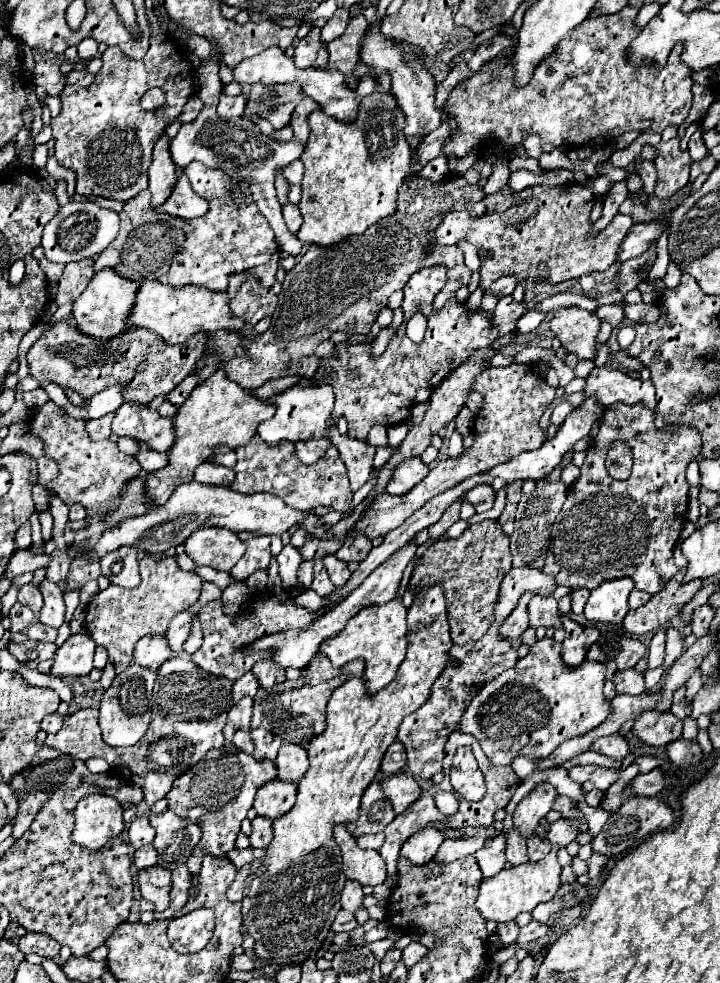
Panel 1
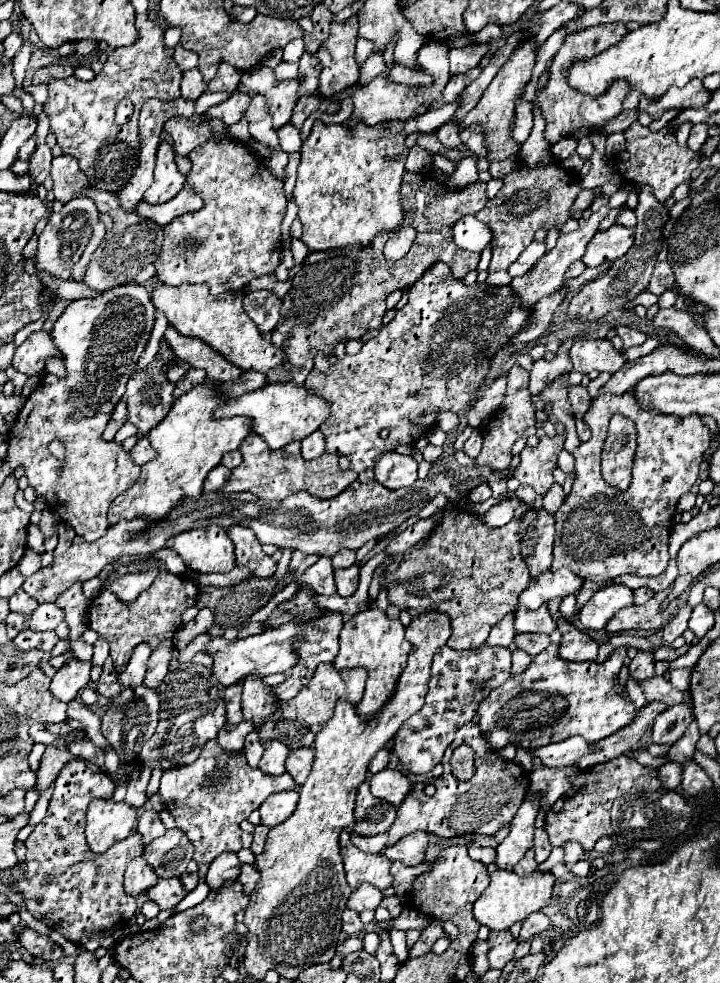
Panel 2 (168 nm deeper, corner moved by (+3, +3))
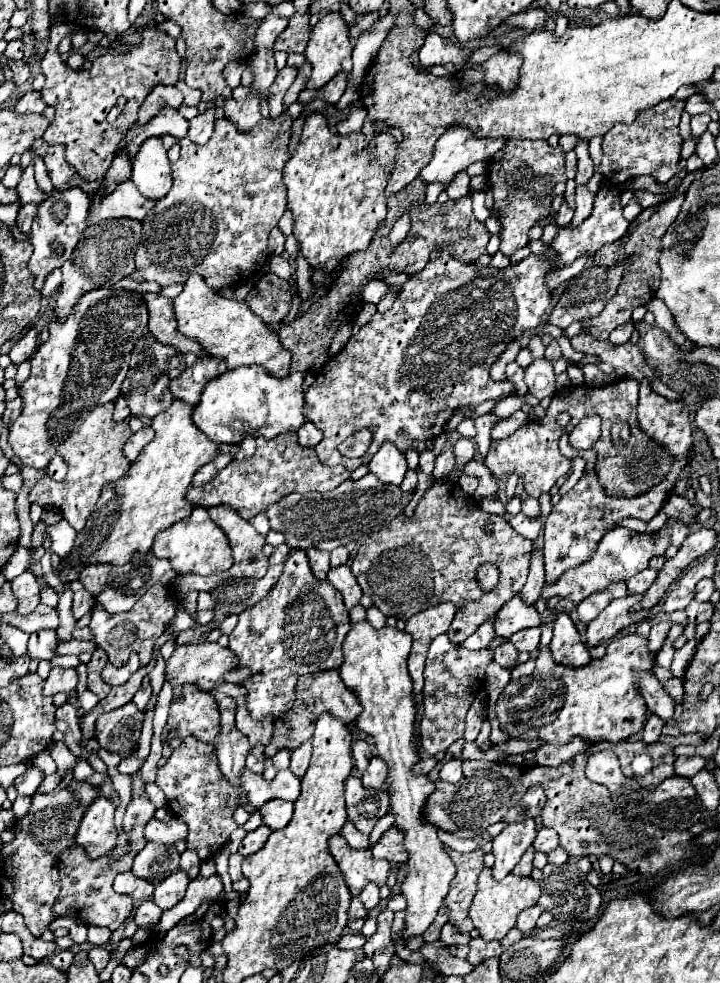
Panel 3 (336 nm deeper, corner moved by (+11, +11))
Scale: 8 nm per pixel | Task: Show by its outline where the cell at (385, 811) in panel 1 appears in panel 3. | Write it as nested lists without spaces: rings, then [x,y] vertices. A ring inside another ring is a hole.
[[[350,775],[344,783],[346,787],[346,809],[348,809],[348,819],[354,823],[354,827],[370,835],[372,827],[376,821],[388,811],[390,805],[390,795],[386,791],[376,791],[376,789],[366,789],[362,781],[354,775]]]

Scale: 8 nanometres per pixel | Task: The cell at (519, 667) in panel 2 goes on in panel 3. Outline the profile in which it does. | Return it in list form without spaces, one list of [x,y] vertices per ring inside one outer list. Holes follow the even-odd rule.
[[[510,641],[502,643],[500,647],[494,649],[494,661],[504,669],[512,669],[518,661],[518,655],[520,655],[520,651]]]

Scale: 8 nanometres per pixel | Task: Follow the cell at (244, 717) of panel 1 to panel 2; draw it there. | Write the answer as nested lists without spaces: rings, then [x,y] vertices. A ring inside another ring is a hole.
[[[242,721],[240,725],[232,725],[230,729],[220,729],[216,741],[226,753],[242,753],[246,735],[254,731],[252,721]]]

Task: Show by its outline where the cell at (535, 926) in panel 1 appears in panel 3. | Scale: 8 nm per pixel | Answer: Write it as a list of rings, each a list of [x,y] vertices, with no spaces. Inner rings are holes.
[[[538,905],[524,909],[524,911],[518,915],[518,923],[516,923],[516,927],[518,927],[522,933],[526,933],[528,929],[534,929],[534,925],[536,925],[540,913],[542,913],[542,909],[540,909]]]

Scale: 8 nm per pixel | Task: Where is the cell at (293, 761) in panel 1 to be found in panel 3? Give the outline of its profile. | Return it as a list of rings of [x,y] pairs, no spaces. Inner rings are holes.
[[[310,741],[302,743],[298,749],[292,751],[290,755],[290,771],[298,777],[304,777],[306,769],[308,769],[308,763],[310,763]]]

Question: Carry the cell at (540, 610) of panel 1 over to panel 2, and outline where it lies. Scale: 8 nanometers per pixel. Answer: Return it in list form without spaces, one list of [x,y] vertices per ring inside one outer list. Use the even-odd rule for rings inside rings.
[[[546,605],[536,611],[518,607],[514,613],[514,629],[516,633],[552,633],[556,629],[556,623],[552,621]]]

